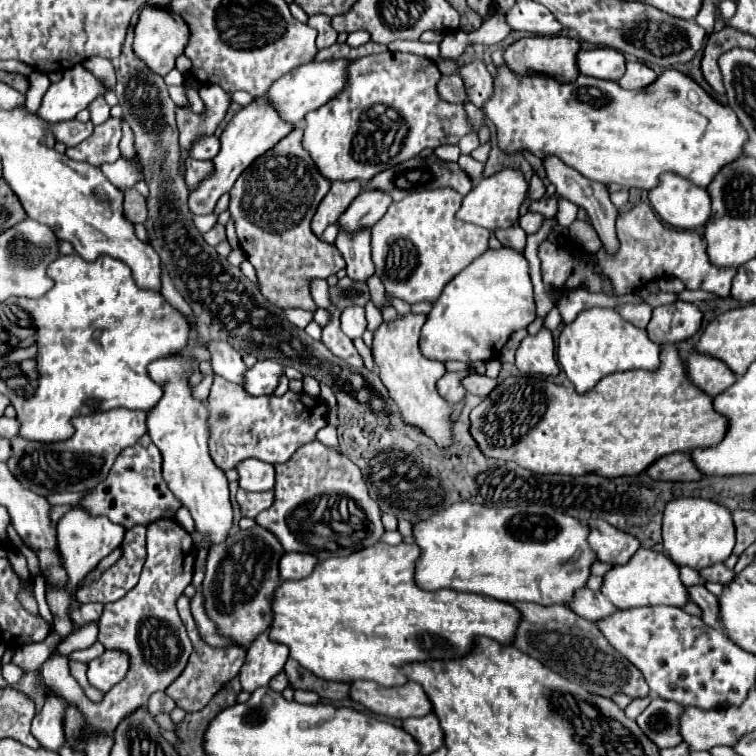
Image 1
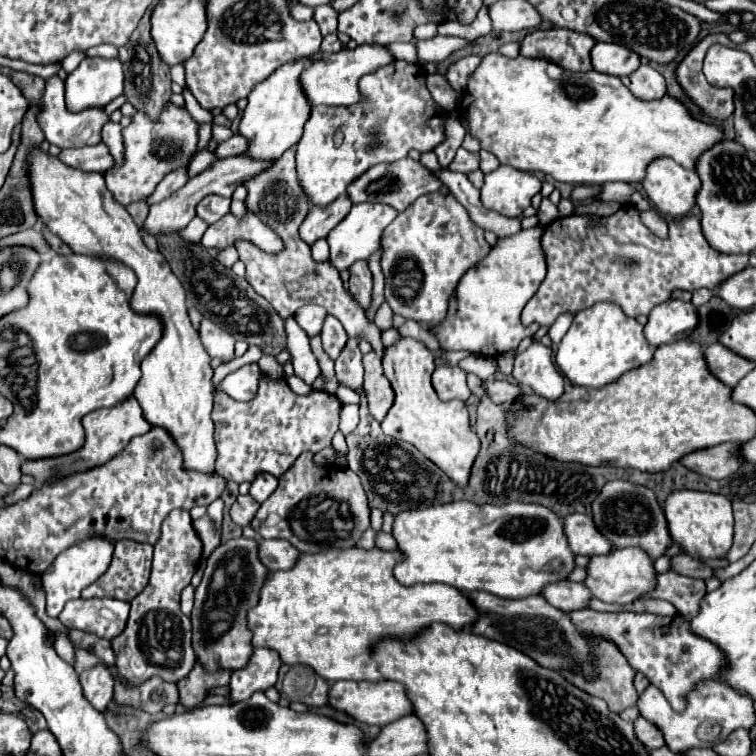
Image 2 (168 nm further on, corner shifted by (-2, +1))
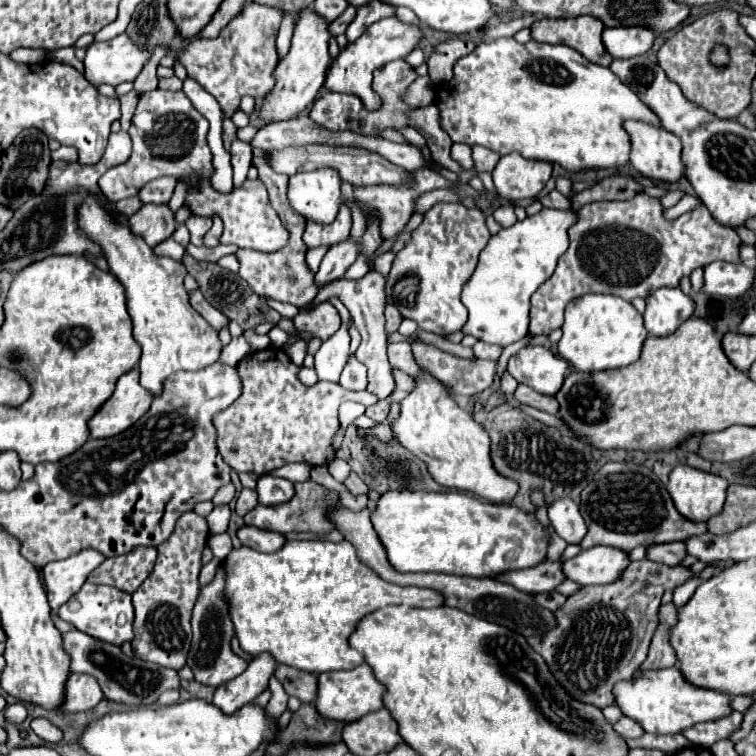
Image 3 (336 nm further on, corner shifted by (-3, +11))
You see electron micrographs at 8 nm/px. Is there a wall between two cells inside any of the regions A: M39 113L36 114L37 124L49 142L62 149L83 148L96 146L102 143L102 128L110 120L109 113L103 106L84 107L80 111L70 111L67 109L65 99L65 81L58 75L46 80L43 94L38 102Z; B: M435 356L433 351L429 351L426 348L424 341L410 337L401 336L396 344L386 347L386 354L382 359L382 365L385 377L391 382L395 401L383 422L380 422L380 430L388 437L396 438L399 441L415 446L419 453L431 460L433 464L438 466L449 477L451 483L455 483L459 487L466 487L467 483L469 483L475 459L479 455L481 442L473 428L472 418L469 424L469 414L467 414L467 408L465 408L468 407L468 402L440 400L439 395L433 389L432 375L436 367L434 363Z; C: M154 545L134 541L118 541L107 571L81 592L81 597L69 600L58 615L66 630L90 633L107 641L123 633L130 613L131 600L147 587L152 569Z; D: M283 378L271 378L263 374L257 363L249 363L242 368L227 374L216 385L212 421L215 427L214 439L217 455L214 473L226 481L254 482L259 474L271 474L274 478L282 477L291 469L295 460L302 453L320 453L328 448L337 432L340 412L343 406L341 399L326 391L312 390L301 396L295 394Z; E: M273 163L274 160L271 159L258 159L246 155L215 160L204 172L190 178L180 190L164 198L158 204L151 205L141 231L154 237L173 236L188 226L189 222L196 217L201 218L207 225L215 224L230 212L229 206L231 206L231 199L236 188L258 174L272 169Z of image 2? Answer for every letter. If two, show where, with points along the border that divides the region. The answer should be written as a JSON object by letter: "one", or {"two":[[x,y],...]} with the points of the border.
{"A":"one","B":"one","C":{"two":[[81,597],[112,597],[129,603]]},"D":{"two":[[263,374],[250,399],[234,400],[223,392],[216,391]]},"E":{"two":[[230,199],[209,193],[195,207],[196,216]]}}

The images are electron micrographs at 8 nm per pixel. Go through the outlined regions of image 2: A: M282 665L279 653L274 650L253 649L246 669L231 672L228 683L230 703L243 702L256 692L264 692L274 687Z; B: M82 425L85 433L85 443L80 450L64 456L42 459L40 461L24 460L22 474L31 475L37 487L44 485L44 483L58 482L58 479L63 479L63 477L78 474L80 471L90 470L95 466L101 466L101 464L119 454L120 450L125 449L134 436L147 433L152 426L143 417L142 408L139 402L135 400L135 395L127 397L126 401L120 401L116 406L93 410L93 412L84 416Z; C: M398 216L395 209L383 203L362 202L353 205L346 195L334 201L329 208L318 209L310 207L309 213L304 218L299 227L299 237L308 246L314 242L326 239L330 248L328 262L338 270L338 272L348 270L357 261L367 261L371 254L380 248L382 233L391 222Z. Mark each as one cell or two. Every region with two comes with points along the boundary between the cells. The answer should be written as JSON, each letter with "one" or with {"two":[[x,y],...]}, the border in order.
{"A":"one","B":"one","C":{"two":[[353,205],[347,215],[326,238]]}}

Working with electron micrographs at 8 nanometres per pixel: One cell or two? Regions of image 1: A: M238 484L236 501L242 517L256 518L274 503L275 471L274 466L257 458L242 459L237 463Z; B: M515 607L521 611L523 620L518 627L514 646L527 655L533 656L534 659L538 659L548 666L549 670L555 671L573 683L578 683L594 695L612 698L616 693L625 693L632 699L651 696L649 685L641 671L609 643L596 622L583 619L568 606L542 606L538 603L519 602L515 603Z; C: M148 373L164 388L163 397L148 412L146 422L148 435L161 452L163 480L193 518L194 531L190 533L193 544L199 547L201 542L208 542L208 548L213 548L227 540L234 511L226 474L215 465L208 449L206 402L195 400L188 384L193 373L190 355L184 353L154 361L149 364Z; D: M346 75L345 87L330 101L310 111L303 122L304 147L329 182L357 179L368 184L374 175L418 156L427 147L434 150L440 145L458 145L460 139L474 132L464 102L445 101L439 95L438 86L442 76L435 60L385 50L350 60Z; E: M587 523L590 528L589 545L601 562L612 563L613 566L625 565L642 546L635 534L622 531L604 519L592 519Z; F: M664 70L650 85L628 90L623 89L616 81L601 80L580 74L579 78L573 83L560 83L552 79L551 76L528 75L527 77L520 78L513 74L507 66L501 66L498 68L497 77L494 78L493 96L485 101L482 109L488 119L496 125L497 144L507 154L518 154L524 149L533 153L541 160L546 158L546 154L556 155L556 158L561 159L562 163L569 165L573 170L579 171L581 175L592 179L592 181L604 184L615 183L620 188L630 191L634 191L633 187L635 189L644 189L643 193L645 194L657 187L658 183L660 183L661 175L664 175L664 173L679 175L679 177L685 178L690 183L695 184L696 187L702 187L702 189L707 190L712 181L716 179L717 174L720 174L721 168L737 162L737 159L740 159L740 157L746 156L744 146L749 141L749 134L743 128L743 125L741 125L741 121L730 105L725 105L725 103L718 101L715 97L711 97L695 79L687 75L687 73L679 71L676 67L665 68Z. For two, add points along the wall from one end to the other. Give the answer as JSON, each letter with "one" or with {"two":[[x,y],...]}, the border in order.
{"A":{"two":[[240,488],[250,491],[273,490]]},"B":"one","C":"one","D":"one","E":"one","F":"one"}

